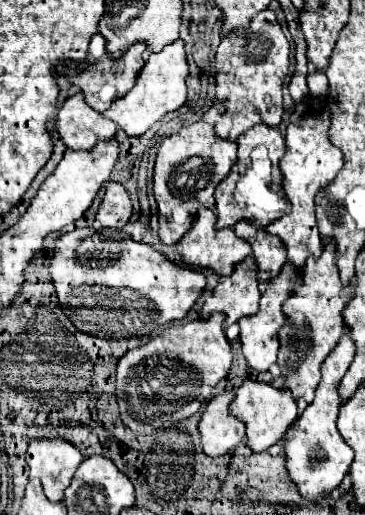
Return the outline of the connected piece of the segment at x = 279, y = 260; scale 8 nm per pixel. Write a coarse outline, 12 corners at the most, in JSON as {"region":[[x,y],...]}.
{"region":[[235,224],[239,238],[249,242],[259,282],[275,278],[287,260],[285,248],[255,232],[251,224]]}

